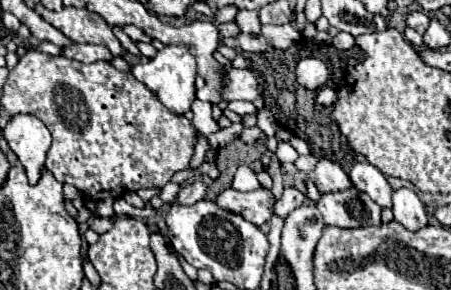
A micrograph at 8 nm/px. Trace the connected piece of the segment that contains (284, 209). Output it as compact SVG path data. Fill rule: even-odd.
M285 187L281 199L275 203L275 213L281 215L281 217L287 217L295 207L303 205L307 201L307 195L301 193L297 187Z

